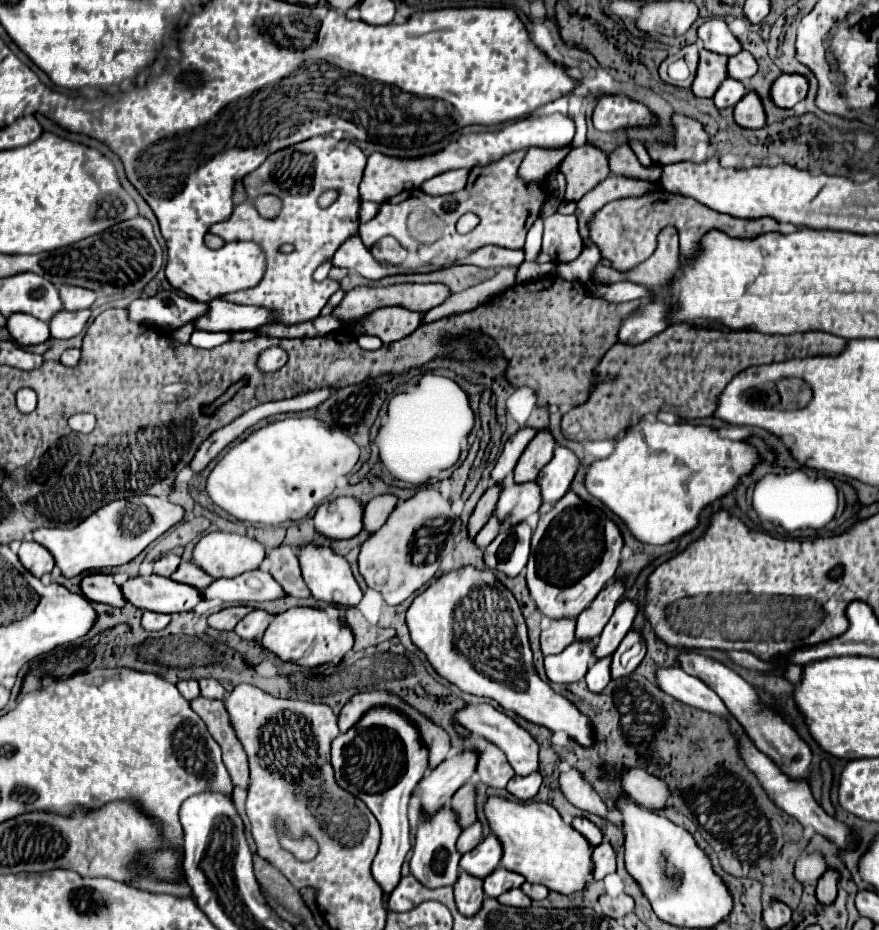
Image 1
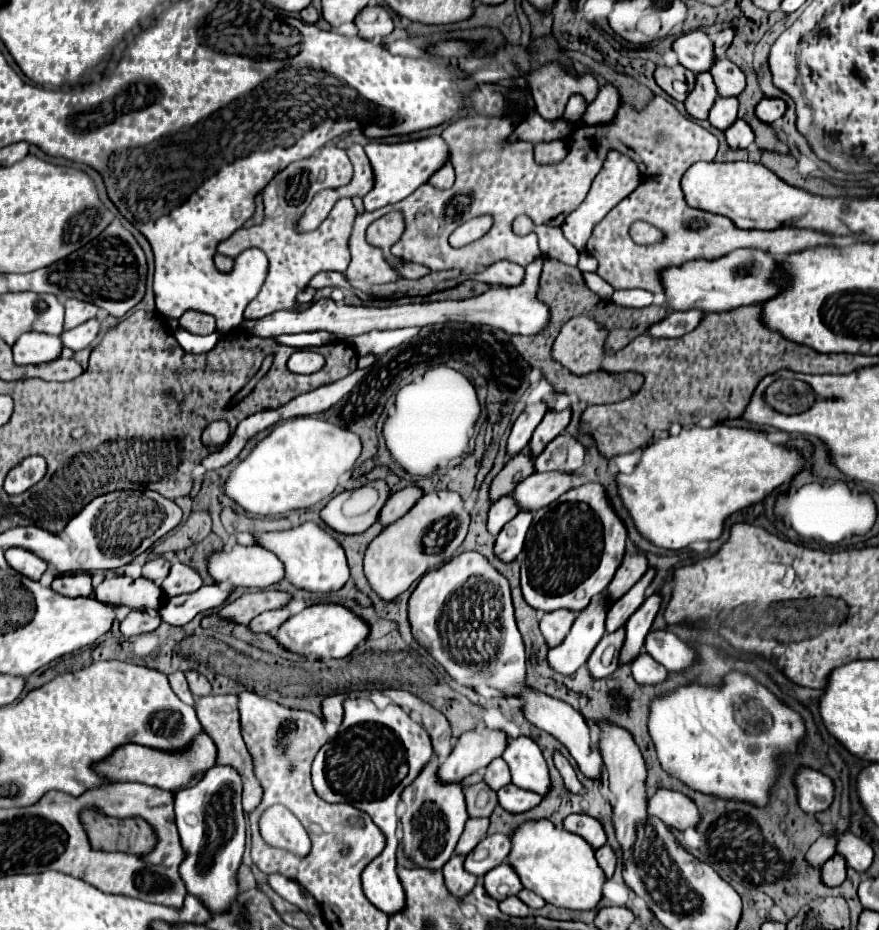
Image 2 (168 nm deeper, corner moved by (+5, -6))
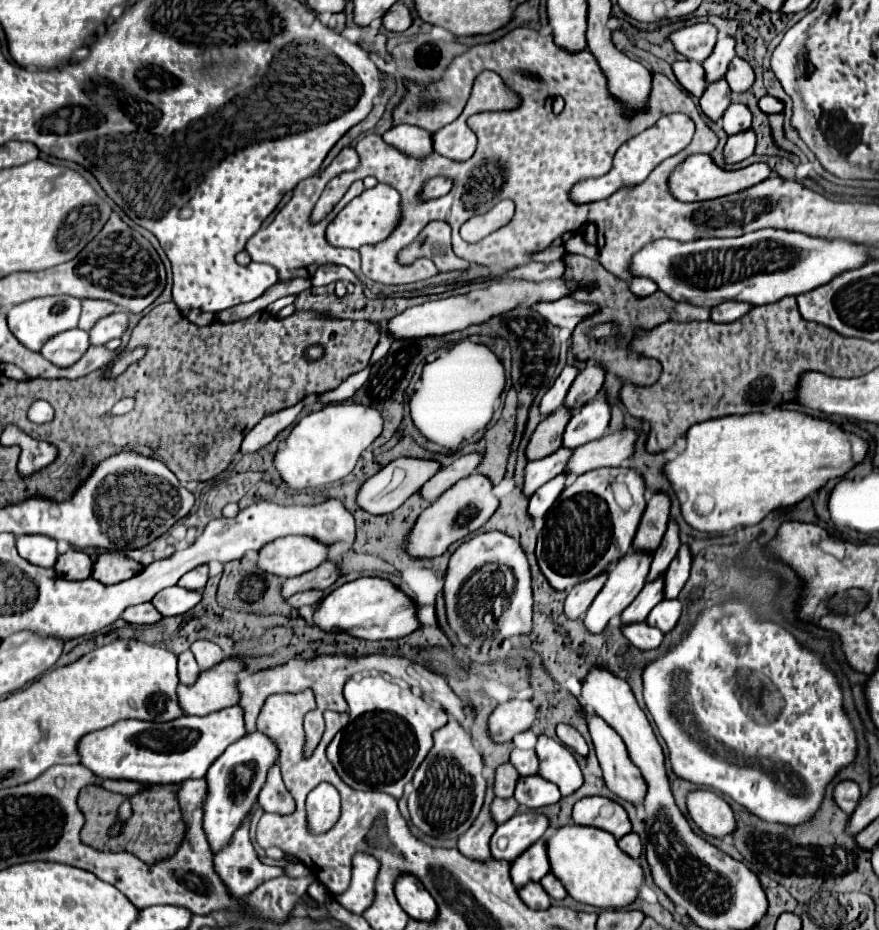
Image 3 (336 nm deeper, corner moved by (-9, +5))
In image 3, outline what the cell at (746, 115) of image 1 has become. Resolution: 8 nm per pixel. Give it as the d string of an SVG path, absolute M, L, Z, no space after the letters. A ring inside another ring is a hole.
M746 129L746 131L740 131L732 137L728 137L728 143L724 147L726 163L738 163L738 161L750 157L754 153L754 147L756 147L754 129Z

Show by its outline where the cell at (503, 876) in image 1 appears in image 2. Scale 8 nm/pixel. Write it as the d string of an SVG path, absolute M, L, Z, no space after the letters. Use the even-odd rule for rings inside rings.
M504 862L502 866L496 866L484 876L484 888L494 900L504 900L508 896L516 896L524 886L516 874L516 870Z

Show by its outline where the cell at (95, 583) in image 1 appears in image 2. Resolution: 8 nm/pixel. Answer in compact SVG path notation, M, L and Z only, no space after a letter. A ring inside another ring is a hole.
M80 572L80 574L60 574L60 576L54 578L52 588L58 594L72 596L72 598L76 598L76 596L90 596L94 592L90 574L86 574L86 572Z

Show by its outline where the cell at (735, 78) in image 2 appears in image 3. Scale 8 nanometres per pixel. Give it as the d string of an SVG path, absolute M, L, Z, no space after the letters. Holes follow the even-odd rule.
M734 57L726 71L726 81L728 81L730 89L744 93L752 87L754 79L756 79L756 75L754 75L754 69L750 67L750 63L744 61L742 57Z

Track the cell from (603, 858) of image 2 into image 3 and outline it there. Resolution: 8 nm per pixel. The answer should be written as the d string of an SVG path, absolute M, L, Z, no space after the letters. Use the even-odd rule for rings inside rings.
M636 833L624 835L624 837L618 841L618 847L620 847L624 853L628 853L632 859L638 859L638 857L640 857L640 851L642 851L642 843L640 843L640 839L638 839Z

